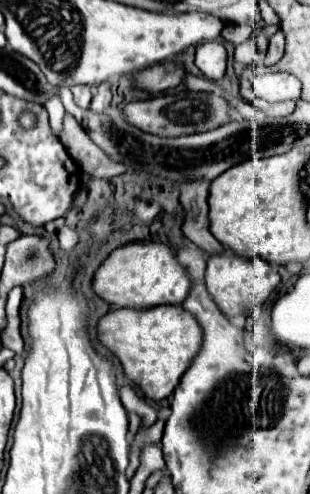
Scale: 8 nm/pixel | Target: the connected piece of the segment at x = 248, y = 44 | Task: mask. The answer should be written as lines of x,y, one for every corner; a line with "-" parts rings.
252,36
244,44
236,46
236,62
244,64
244,66
252,66
252,64
258,64
262,60
264,60
264,54
260,54
256,48
256,36

